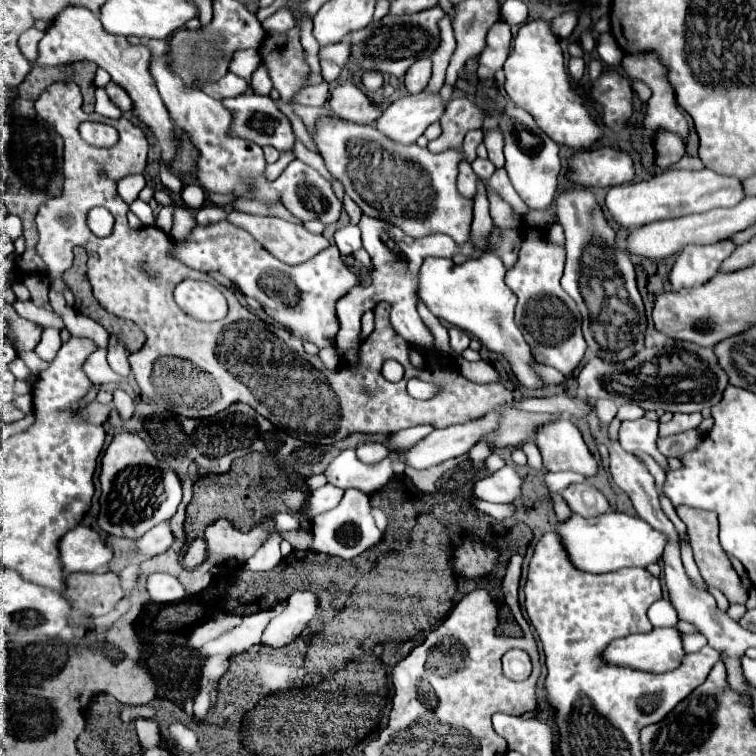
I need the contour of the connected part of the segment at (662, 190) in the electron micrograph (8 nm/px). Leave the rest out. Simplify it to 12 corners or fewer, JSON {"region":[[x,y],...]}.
{"region":[[673,169],[611,187],[619,225],[735,207],[743,183],[711,169]]}

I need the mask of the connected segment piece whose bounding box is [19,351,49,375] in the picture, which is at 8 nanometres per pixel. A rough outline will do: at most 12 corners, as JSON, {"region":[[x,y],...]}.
{"region":[[33,351],[21,353],[25,365],[33,375],[39,375],[47,361],[39,359]]}

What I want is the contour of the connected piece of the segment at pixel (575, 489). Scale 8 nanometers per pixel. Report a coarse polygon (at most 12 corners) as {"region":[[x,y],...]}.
{"region":[[589,483],[567,487],[561,497],[583,517],[611,509],[599,489]]}

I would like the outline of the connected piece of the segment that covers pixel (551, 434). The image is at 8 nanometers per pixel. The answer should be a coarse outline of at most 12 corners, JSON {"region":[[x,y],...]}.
{"region":[[569,419],[541,427],[535,441],[549,471],[599,473]]}

